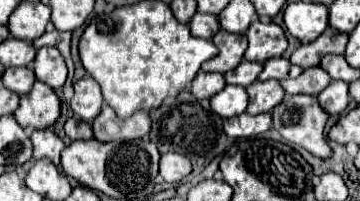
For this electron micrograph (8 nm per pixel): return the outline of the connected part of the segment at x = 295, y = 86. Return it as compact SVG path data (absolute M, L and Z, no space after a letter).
M313 66L307 68L299 78L293 80L283 80L281 86L287 94L311 94L317 96L319 92L323 92L331 82L331 76L327 76L327 72L323 72L321 66Z

